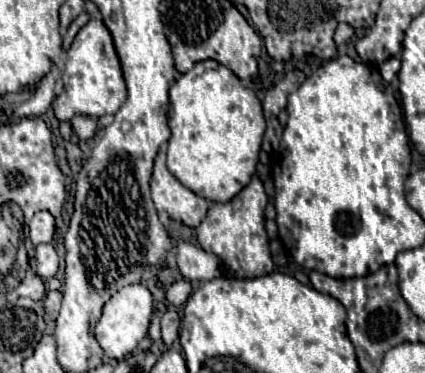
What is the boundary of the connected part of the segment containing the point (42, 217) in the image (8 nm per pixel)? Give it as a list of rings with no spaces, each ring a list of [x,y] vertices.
[[[40,210],[34,214],[34,218],[28,224],[30,228],[30,240],[32,244],[42,244],[42,242],[52,242],[54,232],[56,232],[56,224],[54,224],[54,216],[46,210]]]

